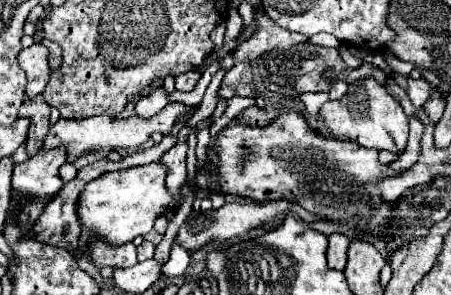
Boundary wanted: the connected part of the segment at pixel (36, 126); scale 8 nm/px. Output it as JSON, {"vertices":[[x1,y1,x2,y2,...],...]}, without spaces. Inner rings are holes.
{"vertices":[[27,99,19,107,19,117,31,119,31,127,29,127,29,135,27,135,25,145,27,145,27,153,35,155,41,149,43,139,49,129,49,105,41,99]]}

